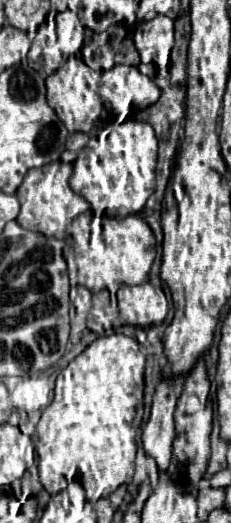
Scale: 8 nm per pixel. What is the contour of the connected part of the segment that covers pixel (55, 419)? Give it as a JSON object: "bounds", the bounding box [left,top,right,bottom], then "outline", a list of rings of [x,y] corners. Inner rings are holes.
{"bounds":[35,334,144,504],"outline":[[[124,334],[96,338],[80,356],[76,356],[56,378],[54,400],[42,412],[36,426],[38,442],[35,450],[38,458],[40,482],[45,490],[56,495],[71,482],[80,482],[86,490],[86,498],[94,504],[100,498],[110,496],[120,484],[128,482],[134,474],[136,456],[136,432],[144,414],[144,356],[134,338]]]}

